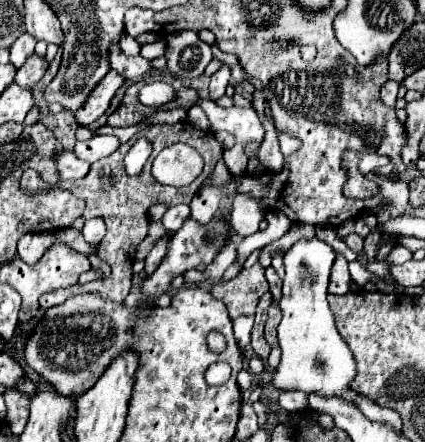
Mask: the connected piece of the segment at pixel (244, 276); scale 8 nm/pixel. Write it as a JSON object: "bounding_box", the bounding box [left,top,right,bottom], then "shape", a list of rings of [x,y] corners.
{"bounding_box":[210,263,268,319],"shape":[[[254,263],[250,269],[244,269],[226,285],[214,285],[210,293],[226,305],[230,319],[236,319],[240,315],[254,315],[258,299],[266,291],[268,283],[264,277],[264,267]]]}

